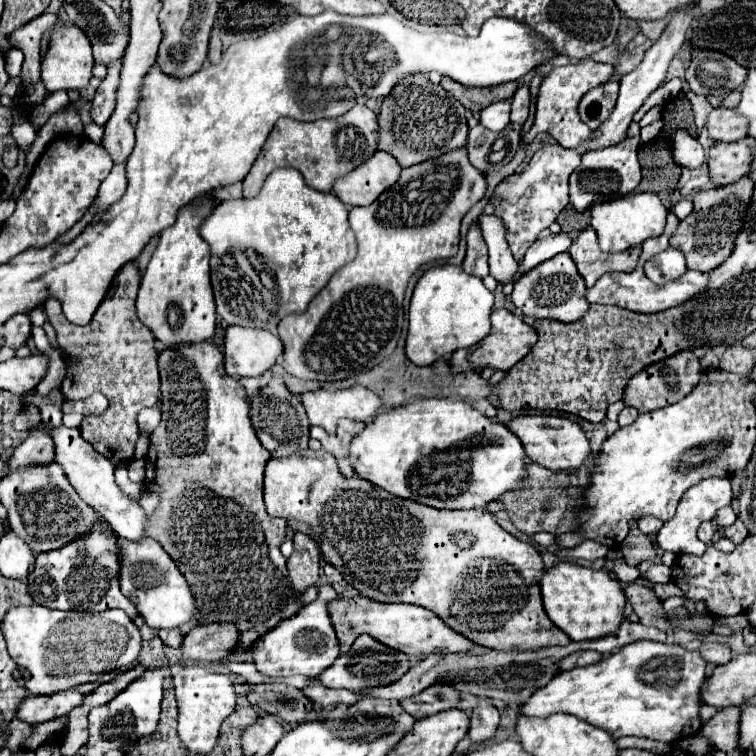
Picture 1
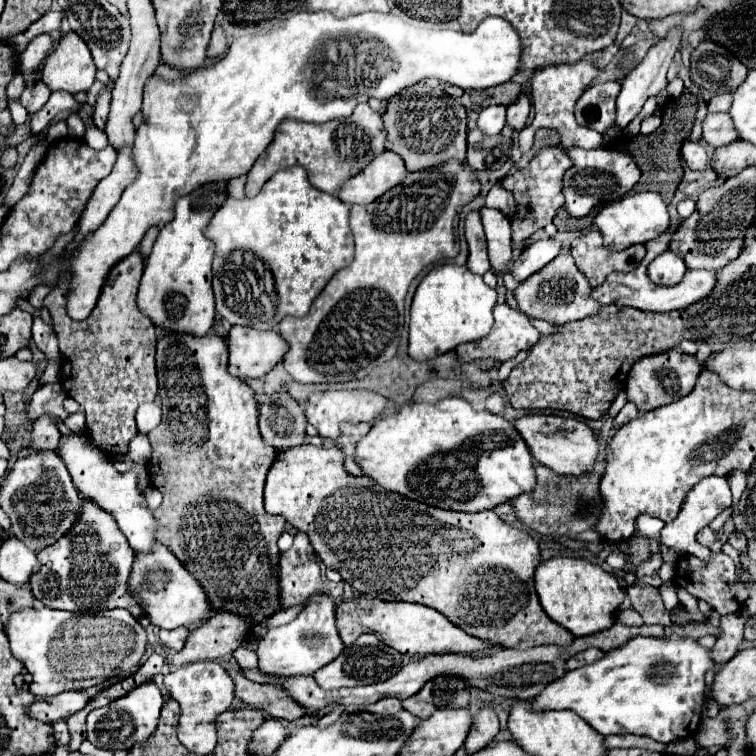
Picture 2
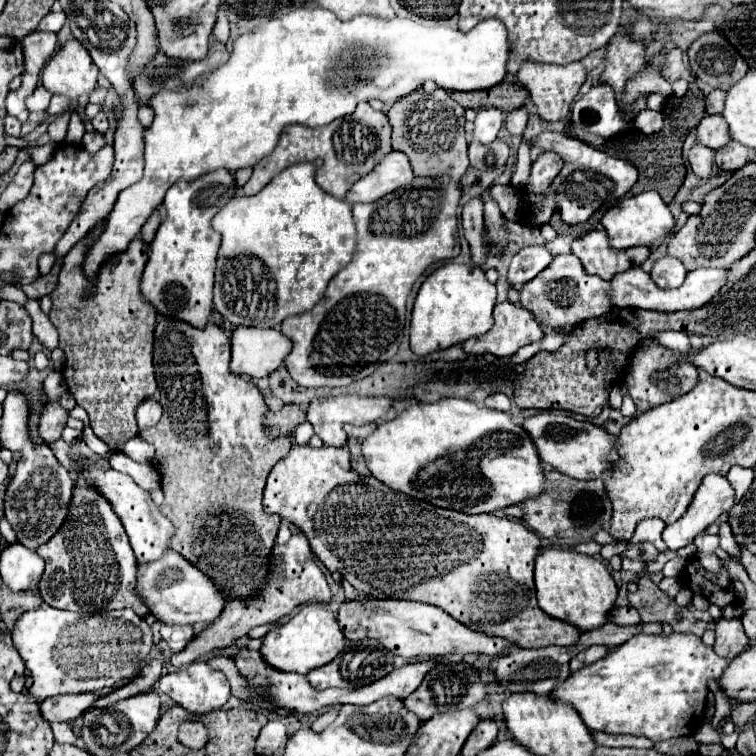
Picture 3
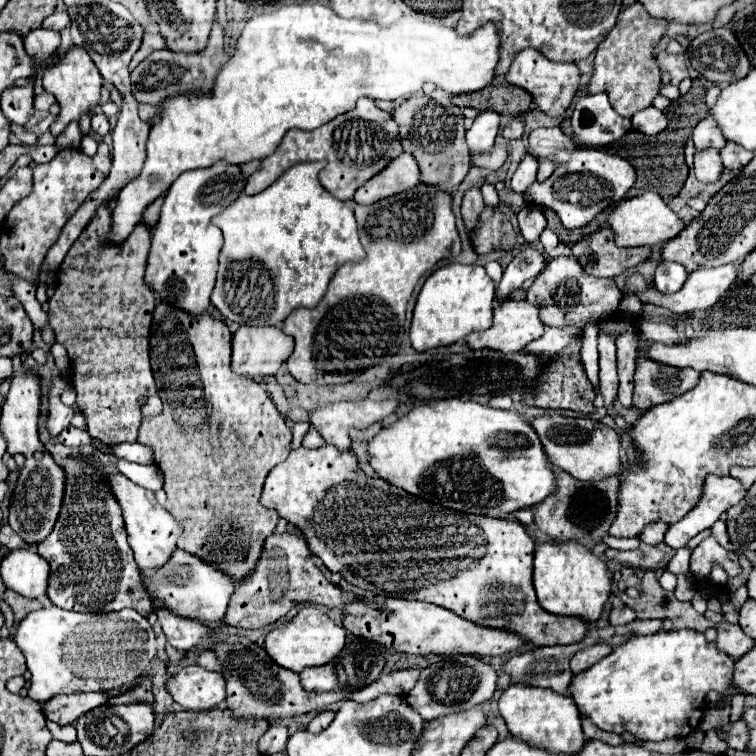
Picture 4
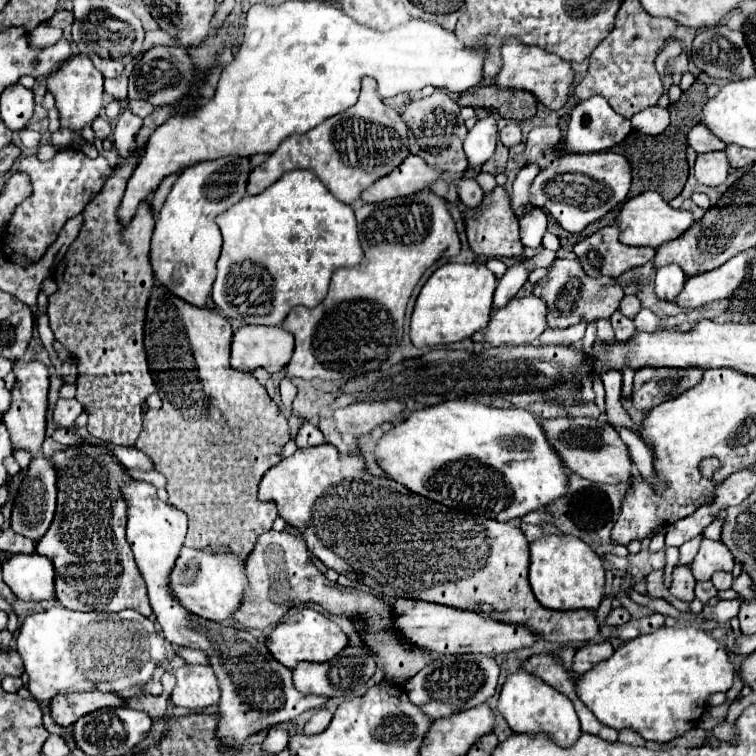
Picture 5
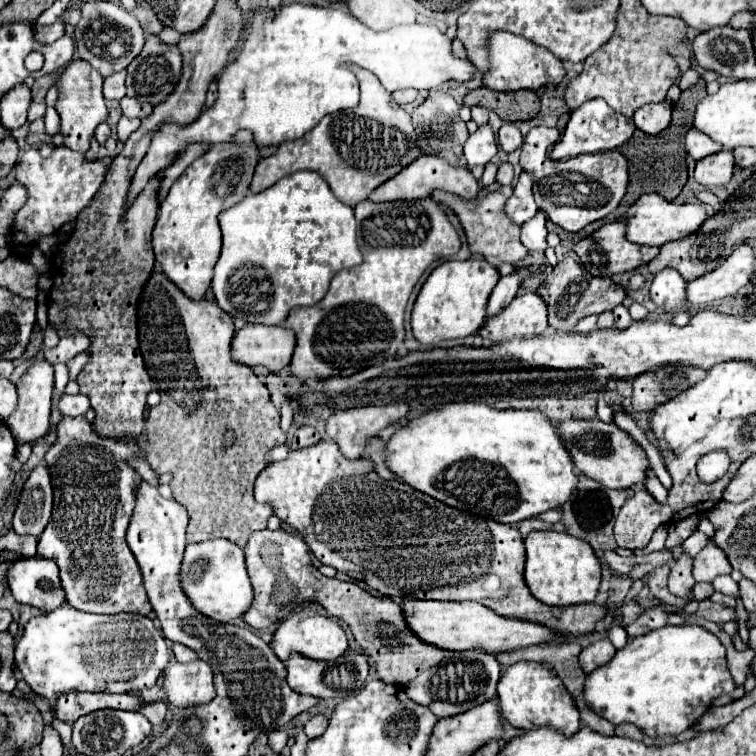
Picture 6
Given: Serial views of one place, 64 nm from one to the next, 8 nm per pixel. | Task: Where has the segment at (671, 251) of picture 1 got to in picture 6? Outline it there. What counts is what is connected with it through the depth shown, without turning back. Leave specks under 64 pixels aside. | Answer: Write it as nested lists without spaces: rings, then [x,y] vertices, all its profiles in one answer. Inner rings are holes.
[[[674,268],[660,270],[650,288],[652,300],[674,314],[676,326],[686,326],[690,322],[686,302],[684,302],[684,290],[686,290],[686,280]]]

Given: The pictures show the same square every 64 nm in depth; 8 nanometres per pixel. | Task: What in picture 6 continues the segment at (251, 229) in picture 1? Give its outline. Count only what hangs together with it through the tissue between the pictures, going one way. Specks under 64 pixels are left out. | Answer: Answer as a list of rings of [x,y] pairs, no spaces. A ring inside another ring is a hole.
[[[300,170],[284,176],[260,194],[246,194],[242,202],[224,210],[218,216],[218,222],[224,246],[214,268],[212,292],[226,314],[250,324],[282,324],[294,306],[314,306],[320,302],[338,270],[362,262],[354,210],[332,196],[332,190],[318,172]]]

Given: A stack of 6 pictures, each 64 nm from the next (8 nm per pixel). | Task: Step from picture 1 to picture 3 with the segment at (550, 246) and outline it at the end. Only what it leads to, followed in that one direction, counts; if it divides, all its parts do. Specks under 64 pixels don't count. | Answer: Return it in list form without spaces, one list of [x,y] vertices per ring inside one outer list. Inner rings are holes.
[[[528,246],[522,248],[510,264],[508,270],[508,284],[516,286],[516,284],[524,284],[530,278],[534,278],[538,272],[542,272],[550,262],[552,262],[552,254],[546,246]]]

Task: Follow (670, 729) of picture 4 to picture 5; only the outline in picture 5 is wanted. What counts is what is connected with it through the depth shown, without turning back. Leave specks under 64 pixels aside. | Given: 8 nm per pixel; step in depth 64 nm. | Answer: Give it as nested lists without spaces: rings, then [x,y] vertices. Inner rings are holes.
[[[664,626],[652,634],[638,636],[618,646],[614,650],[614,656],[596,664],[576,680],[576,694],[604,726],[610,726],[614,730],[632,728],[644,740],[670,742],[686,734],[688,730],[696,728],[708,696],[714,692],[728,692],[732,680],[734,680],[734,664],[728,658],[726,648],[720,646],[708,632],[696,626],[686,626],[686,628]]]

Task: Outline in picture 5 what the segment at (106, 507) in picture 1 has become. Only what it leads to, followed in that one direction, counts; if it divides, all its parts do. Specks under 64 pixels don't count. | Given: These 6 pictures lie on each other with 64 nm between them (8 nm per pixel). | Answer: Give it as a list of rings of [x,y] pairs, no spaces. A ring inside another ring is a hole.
[[[128,482],[122,486],[122,494],[128,506],[128,544],[136,556],[138,570],[148,586],[150,606],[162,626],[164,638],[170,644],[184,648],[198,648],[210,656],[210,664],[220,680],[222,698],[218,702],[218,736],[224,744],[244,742],[248,736],[272,728],[280,722],[290,722],[306,710],[324,706],[330,698],[316,694],[302,694],[292,684],[292,670],[284,668],[268,652],[266,644],[256,640],[246,630],[224,628],[216,622],[192,616],[180,608],[180,602],[170,596],[168,572],[176,562],[176,554],[182,548],[186,536],[186,514],[158,500],[156,488],[146,482]]]

